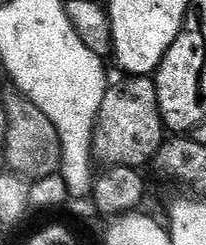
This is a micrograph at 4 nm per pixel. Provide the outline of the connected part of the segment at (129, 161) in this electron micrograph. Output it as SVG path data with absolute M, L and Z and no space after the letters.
M125 75L111 85L104 96L97 116L92 147L97 157L104 156L104 164L124 165L137 170L153 159L165 143L166 129L160 118L160 103L156 81L151 75Z

